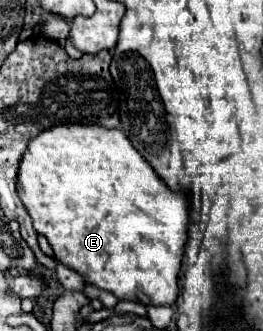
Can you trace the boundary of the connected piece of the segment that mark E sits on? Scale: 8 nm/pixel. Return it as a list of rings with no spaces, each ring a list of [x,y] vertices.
[[[59,125],[53,129],[47,129],[45,133],[37,135],[33,141],[29,141],[27,153],[21,159],[19,165],[19,177],[17,177],[17,193],[21,195],[23,205],[27,207],[31,219],[33,219],[33,227],[39,235],[45,235],[49,245],[53,247],[55,259],[61,261],[63,265],[75,269],[85,283],[91,283],[99,289],[105,289],[109,293],[113,293],[119,301],[139,301],[143,305],[167,305],[173,307],[175,299],[177,299],[177,269],[181,267],[181,259],[183,259],[183,247],[187,241],[187,197],[181,191],[173,191],[165,185],[165,181],[161,181],[161,177],[157,177],[157,173],[153,173],[151,165],[141,157],[141,153],[137,153],[137,149],[133,149],[131,141],[125,137],[125,133],[121,129],[105,129],[99,125]]]

